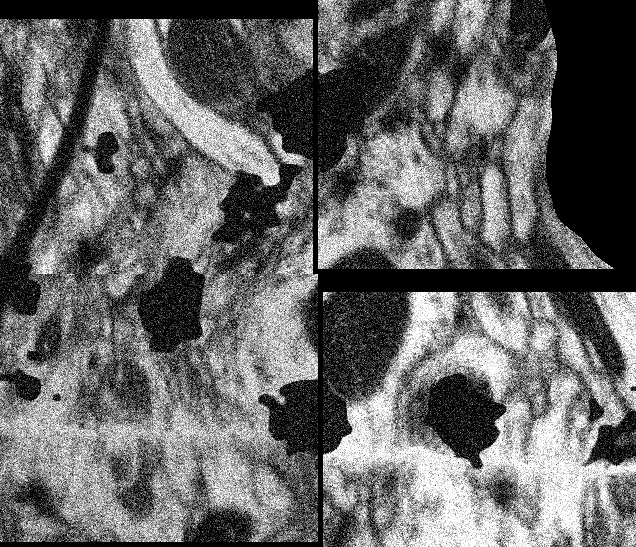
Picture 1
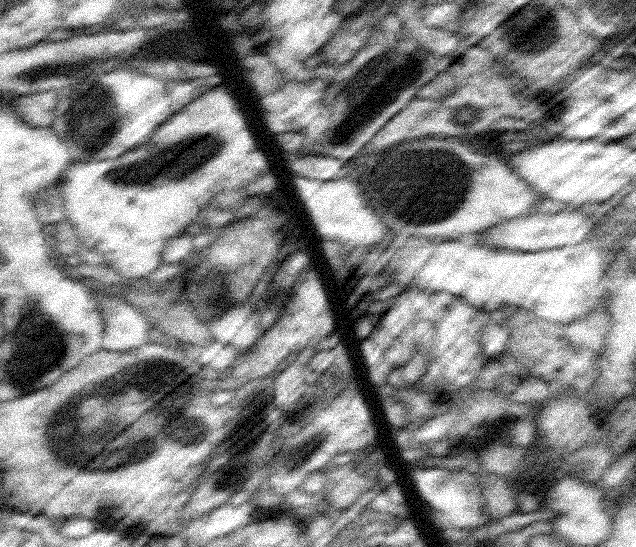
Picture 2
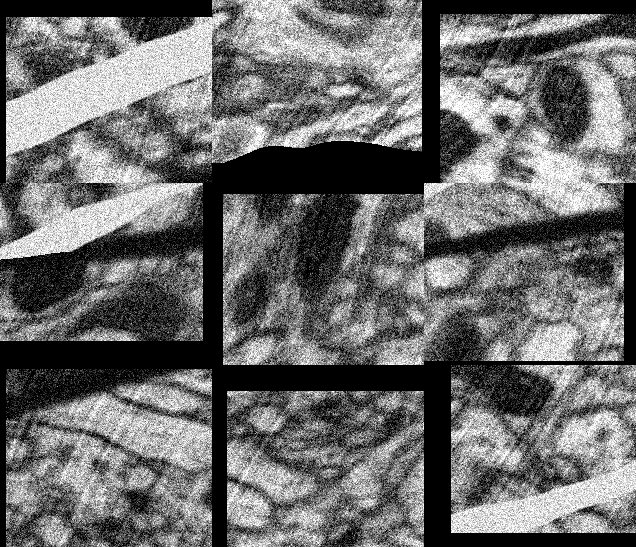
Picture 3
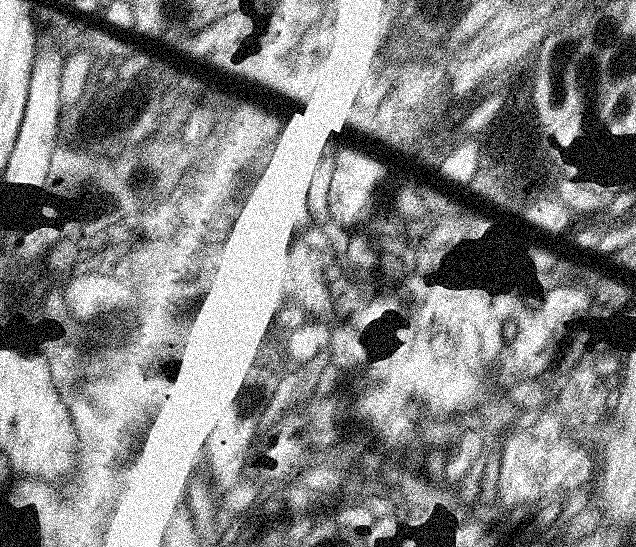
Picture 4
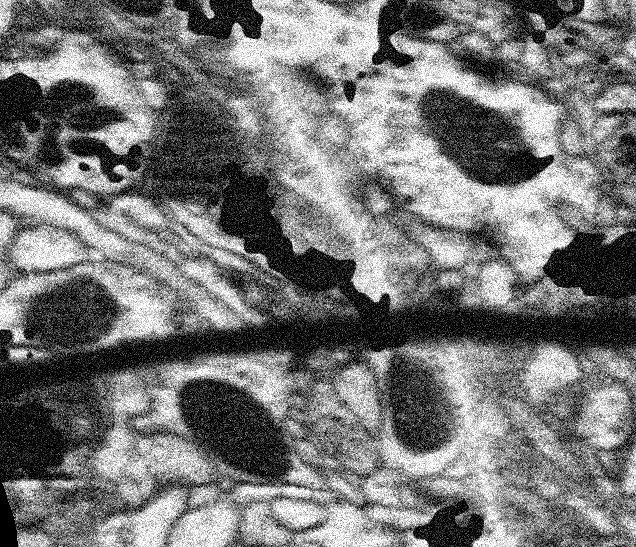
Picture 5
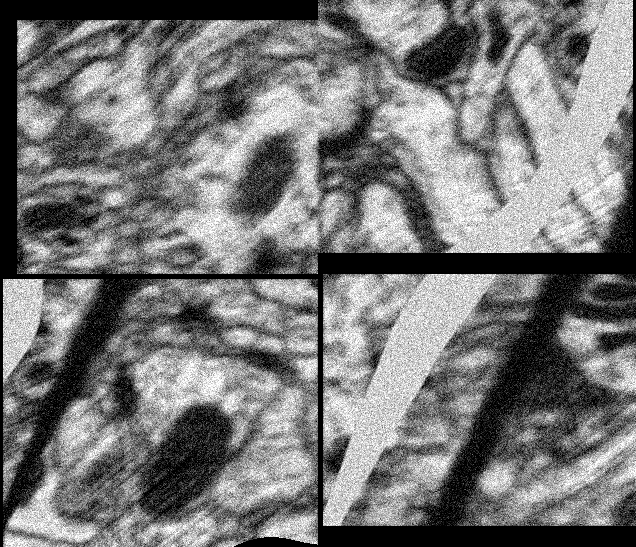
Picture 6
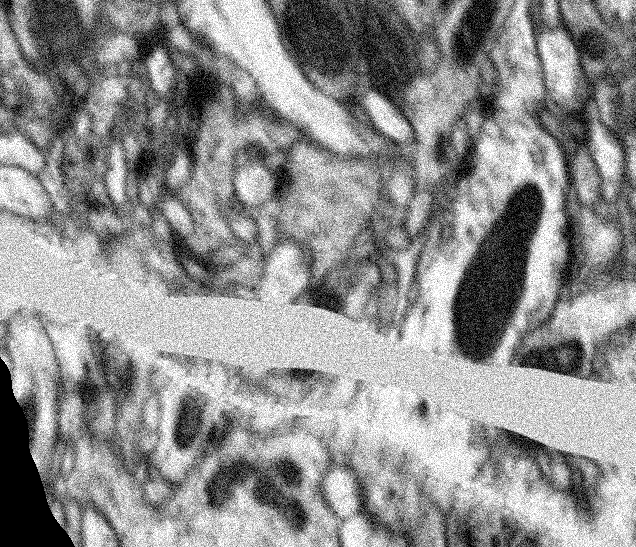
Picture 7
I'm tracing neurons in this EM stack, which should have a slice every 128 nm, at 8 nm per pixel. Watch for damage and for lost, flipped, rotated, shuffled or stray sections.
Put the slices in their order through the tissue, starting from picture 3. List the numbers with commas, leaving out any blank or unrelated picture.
3, 2, 1, 7, 5, 6, 4

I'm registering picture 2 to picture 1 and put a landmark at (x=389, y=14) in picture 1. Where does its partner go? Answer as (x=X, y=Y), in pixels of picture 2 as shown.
(x=442, y=42)

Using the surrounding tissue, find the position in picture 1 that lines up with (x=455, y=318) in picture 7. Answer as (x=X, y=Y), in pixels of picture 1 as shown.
(x=300, y=314)

